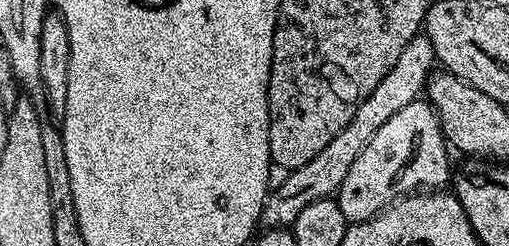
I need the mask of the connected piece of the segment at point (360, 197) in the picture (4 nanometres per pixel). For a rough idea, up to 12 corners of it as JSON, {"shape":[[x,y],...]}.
{"shape":[[426,99],[409,102],[349,166],[337,199],[370,220],[451,176]]}

